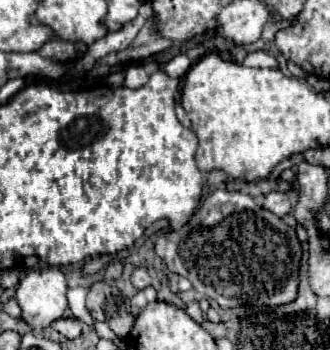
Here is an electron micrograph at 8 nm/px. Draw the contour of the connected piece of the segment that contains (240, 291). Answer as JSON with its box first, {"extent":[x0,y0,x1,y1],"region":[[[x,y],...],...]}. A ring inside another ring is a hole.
{"extent":[154,189,302,309],"region":[[[216,189],[204,199],[196,215],[180,231],[168,231],[158,235],[154,251],[162,257],[170,273],[186,277],[198,293],[206,295],[208,299],[214,299],[222,309],[234,309],[242,305],[280,307],[292,303],[298,295],[302,245],[296,237],[296,229],[268,209],[260,207],[254,197],[246,193],[230,193]]]}

